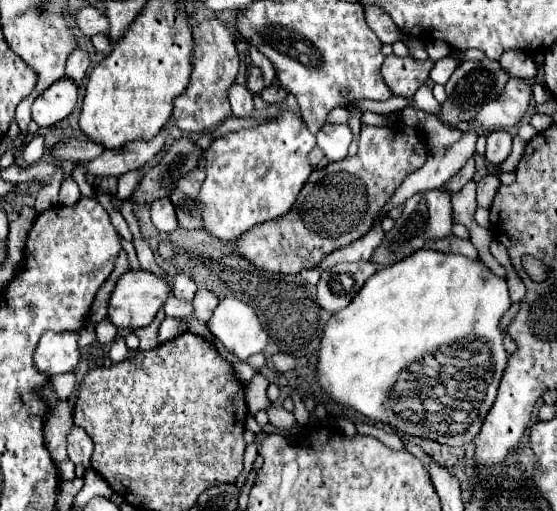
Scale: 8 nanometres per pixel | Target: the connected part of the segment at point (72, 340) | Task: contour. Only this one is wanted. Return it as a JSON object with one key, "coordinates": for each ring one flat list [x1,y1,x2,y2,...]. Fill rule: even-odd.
{"coordinates":[[72,331,44,333,34,353,36,367,48,373,50,377,72,371,78,365,78,361,80,361,78,333,72,333]]}

